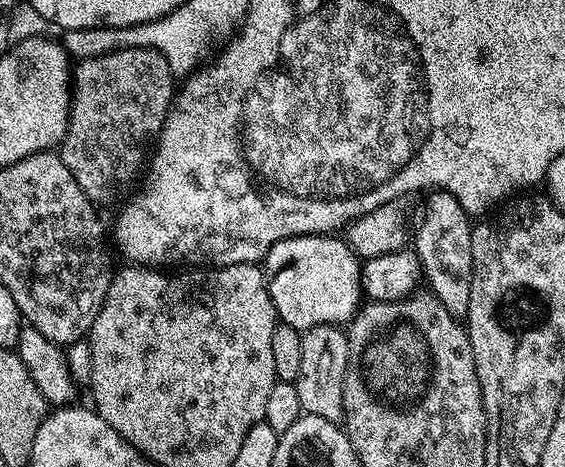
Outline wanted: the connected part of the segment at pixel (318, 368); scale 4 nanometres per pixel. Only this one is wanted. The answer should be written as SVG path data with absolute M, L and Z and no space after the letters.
M318 323L317 326L302 332L302 337L301 373L294 381L297 397L301 397L301 405L306 414L325 417L325 421L330 423L339 423L343 418L343 378L345 377L345 365L349 357L346 330L333 323Z

